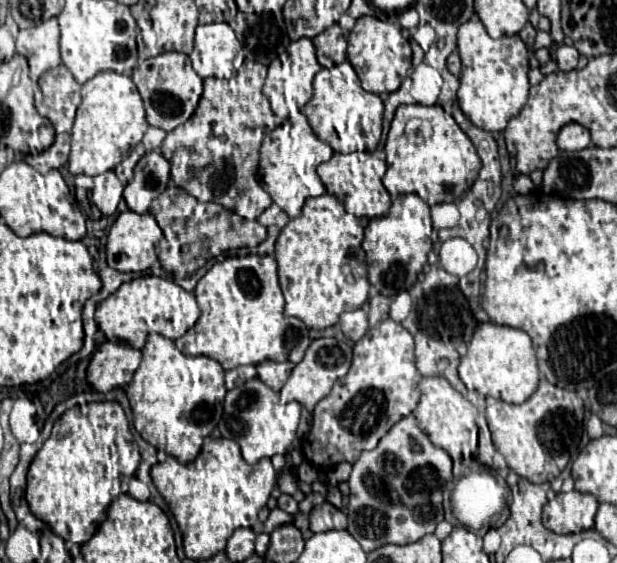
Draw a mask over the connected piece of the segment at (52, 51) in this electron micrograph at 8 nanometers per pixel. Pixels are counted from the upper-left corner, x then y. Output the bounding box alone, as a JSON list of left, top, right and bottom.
[17,18,61,80]

